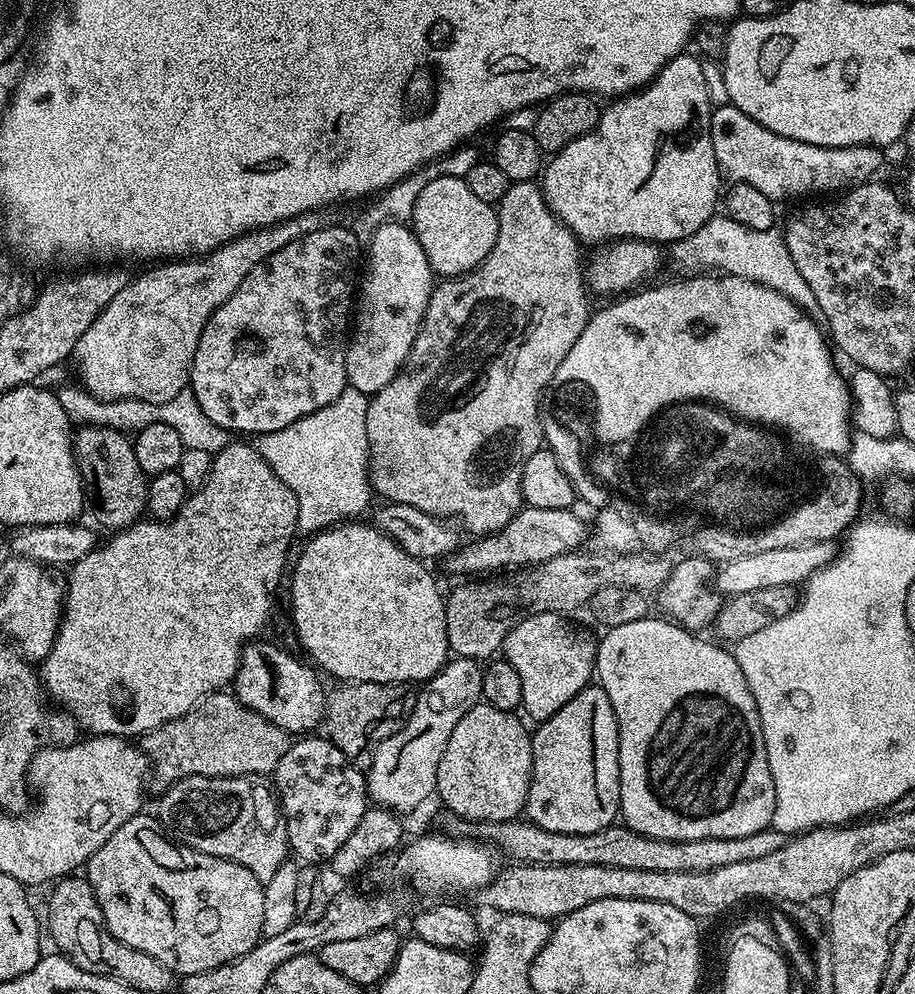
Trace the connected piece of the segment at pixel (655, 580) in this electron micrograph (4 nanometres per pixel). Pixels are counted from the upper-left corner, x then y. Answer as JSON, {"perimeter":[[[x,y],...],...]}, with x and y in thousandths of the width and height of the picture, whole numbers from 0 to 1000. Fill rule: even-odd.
{"perimeter":[[[660,551],[658,553],[659,553],[658,555],[645,555],[645,556],[638,555],[639,553],[622,554],[614,558],[608,558],[608,560],[599,562],[589,567],[585,567],[576,571],[570,571],[567,572],[565,575],[558,576],[562,578],[558,579],[557,585],[551,584],[546,586],[544,584],[538,584],[542,581],[532,582],[536,584],[533,586],[527,586],[531,584],[514,584],[510,585],[514,587],[505,588],[498,591],[492,598],[489,597],[485,609],[485,621],[487,622],[489,644],[493,657],[495,659],[498,659],[499,661],[503,661],[504,663],[518,663],[522,666],[537,663],[540,659],[543,659],[545,657],[545,654],[550,651],[551,644],[553,643],[553,641],[555,641],[555,638],[557,634],[561,632],[561,630],[564,629],[566,624],[572,623],[574,620],[583,620],[586,617],[605,617],[605,616],[611,616],[613,618],[623,618],[625,617],[624,616],[625,614],[634,611],[635,609],[637,611],[640,607],[644,607],[646,600],[648,600],[648,598],[650,598],[658,591],[678,591],[678,592],[695,593],[703,596],[711,596],[710,594],[713,594],[713,596],[715,596],[718,595],[722,591],[722,589],[726,588],[728,581],[731,579],[734,572],[733,565],[731,566],[726,561],[719,561],[710,557],[699,557],[695,554],[679,556],[666,551]]]}

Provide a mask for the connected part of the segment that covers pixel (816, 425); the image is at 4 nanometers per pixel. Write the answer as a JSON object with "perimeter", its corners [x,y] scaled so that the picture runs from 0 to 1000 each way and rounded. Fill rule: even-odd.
{"perimeter":[[[756,276],[751,280],[743,280],[748,282],[739,282],[736,286],[721,286],[718,290],[708,290],[705,289],[703,292],[692,293],[690,296],[683,297],[681,300],[674,301],[672,304],[666,305],[669,306],[666,310],[660,310],[657,314],[648,313],[643,319],[643,327],[636,332],[636,336],[632,340],[632,344],[627,344],[627,348],[623,352],[623,356],[619,356],[619,360],[614,364],[614,368],[610,368],[608,373],[608,382],[639,382],[640,384],[649,384],[650,386],[656,387],[656,395],[658,396],[658,416],[667,421],[667,426],[669,428],[669,436],[671,441],[680,441],[684,445],[690,444],[690,439],[695,439],[698,435],[703,436],[706,431],[706,420],[708,414],[714,414],[716,410],[720,409],[720,404],[726,402],[727,399],[732,399],[738,406],[751,402],[754,398],[779,398],[786,402],[796,402],[796,413],[800,414],[801,418],[809,421],[814,421],[815,419],[826,419],[826,423],[831,428],[848,428],[850,430],[858,430],[860,432],[866,432],[866,435],[874,435],[874,440],[878,443],[886,443],[886,448],[893,448],[896,454],[907,455],[910,457],[922,457],[930,452],[931,449],[931,440],[933,438],[932,428],[929,426],[929,420],[933,414],[933,407],[931,404],[931,395],[929,393],[928,387],[925,385],[923,379],[922,382],[918,379],[918,374],[914,371],[914,366],[909,363],[909,354],[910,351],[907,349],[906,343],[903,341],[902,335],[901,338],[896,335],[897,327],[886,322],[884,315],[880,311],[874,310],[868,305],[863,300],[856,298],[854,294],[848,294],[845,290],[838,290],[832,286],[825,286],[819,282],[813,282],[809,278],[797,278],[795,276]]]}

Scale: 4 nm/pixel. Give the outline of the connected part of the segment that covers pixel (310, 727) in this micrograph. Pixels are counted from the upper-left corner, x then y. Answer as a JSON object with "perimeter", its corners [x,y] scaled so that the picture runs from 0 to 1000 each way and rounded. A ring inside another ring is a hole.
{"perimeter":[[[272,646],[262,657],[262,672],[256,685],[258,703],[316,738],[337,738],[349,733],[345,731],[356,724],[356,692],[345,681],[346,673],[309,656],[302,648],[284,647]]]}

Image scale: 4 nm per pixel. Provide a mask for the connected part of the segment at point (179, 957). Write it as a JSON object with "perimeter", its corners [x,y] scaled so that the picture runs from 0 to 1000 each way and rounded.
{"perimeter":[[[157,820],[143,821],[137,829],[129,831],[94,870],[94,884],[107,903],[120,940],[138,952],[164,960],[164,964],[177,968],[198,983],[237,974],[278,956],[289,937],[289,889],[285,885],[278,883],[269,871],[254,865],[221,859],[192,847],[187,849],[172,826]]]}

